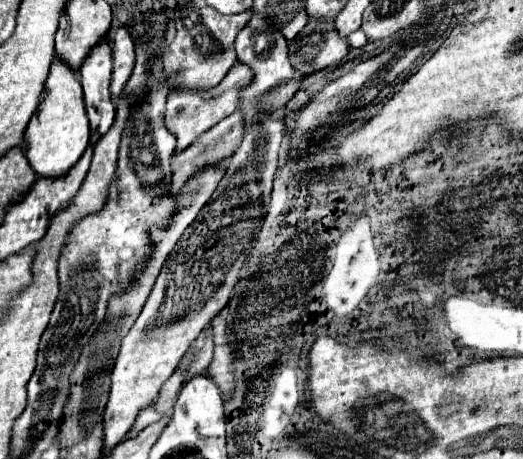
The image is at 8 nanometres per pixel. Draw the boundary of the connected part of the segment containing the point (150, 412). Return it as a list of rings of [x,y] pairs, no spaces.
[[[155,403],[149,405],[149,407],[145,407],[145,409],[141,409],[141,413],[137,415],[137,421],[133,423],[133,427],[131,427],[129,433],[125,435],[125,439],[133,439],[133,437],[137,437],[145,427],[157,423],[161,417],[163,417],[163,413],[159,413],[159,411],[155,409]]]

